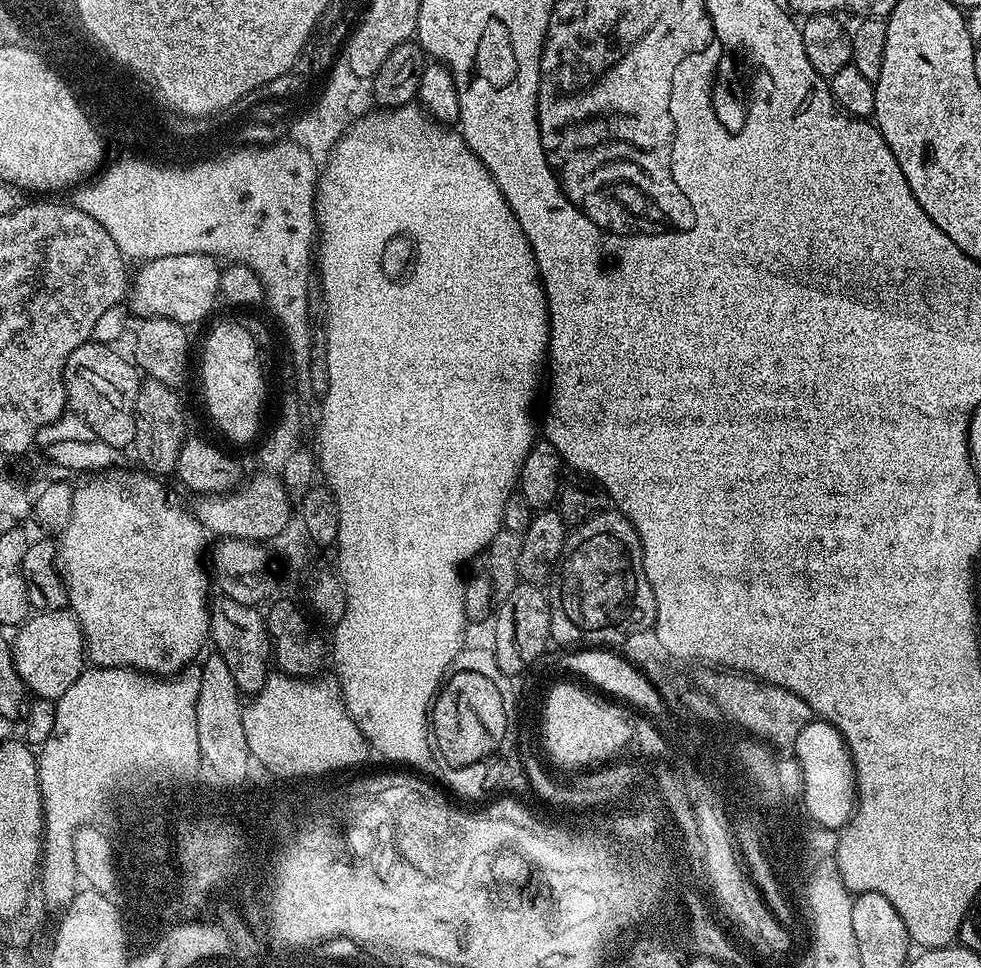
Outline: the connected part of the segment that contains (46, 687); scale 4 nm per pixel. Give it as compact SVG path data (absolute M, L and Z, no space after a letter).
M67 607L41 611L19 625L17 632L20 633L17 634L16 640L14 636L11 641L12 661L16 663L16 673L22 678L25 689L31 695L33 692L34 695L41 696L48 702L55 702L62 694L66 694L66 690L70 690L70 686L74 686L74 682L78 682L86 667L86 643L75 614Z

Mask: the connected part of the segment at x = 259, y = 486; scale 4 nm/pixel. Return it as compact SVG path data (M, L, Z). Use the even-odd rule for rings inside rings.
M256 478L250 484L239 483L236 488L225 493L205 493L197 495L190 504L190 511L198 521L206 522L210 528L236 536L270 536L276 534L288 514L287 501L278 482L272 478Z

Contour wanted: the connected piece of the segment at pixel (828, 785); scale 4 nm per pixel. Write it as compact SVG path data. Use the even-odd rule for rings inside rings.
M815 719L798 734L798 738L792 745L792 752L796 759L800 761L800 767L805 771L806 776L814 777L814 780L810 780L810 782L814 784L813 790L817 792L817 809L819 811L824 810L825 824L837 826L837 828L845 826L855 812L856 770L853 766L852 755L841 736L841 732L827 720Z

